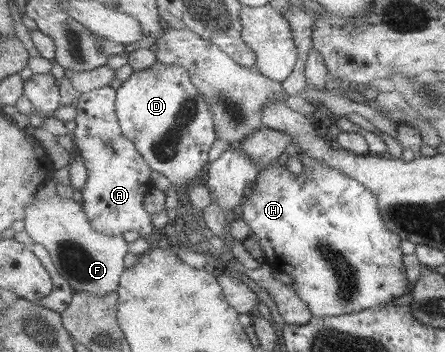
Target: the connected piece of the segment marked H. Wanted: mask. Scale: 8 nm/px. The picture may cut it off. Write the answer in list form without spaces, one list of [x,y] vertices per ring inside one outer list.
[[[311,155],[296,156],[305,164],[307,173],[297,175],[277,160],[269,162],[256,177],[255,186],[247,194],[241,209],[235,211],[240,212],[241,220],[257,237],[265,254],[264,262],[294,280],[292,287],[314,317],[340,317],[367,309],[384,309],[391,306],[393,299],[411,293],[401,237],[383,222],[375,193],[355,178]]]

